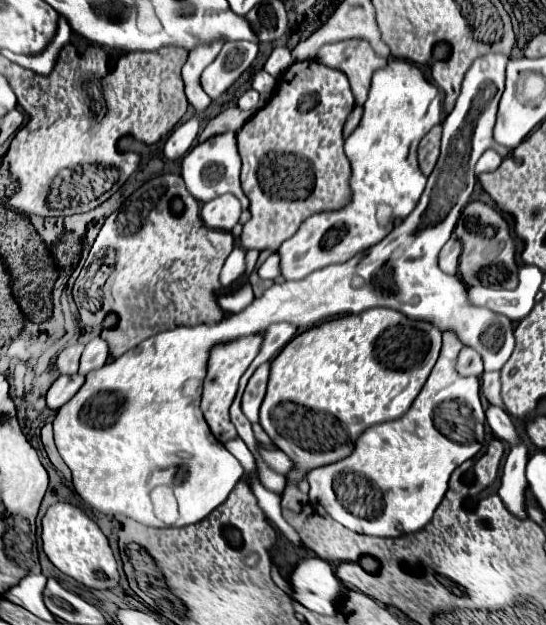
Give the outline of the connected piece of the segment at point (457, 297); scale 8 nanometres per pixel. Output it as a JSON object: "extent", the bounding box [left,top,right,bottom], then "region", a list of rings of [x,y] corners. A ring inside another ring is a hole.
{"extent":[54,53,514,527],"region":[[[488,53],[474,61],[464,77],[452,113],[442,123],[442,153],[416,209],[380,243],[354,255],[350,261],[328,265],[300,281],[274,283],[244,311],[224,317],[220,323],[162,331],[86,375],[82,391],[56,413],[54,439],[64,463],[72,471],[76,493],[88,505],[102,513],[122,513],[142,525],[166,527],[152,513],[150,491],[158,485],[168,485],[180,507],[176,527],[184,527],[202,521],[226,501],[244,475],[242,465],[216,441],[198,401],[182,395],[182,383],[206,375],[210,347],[242,335],[262,333],[262,327],[268,327],[268,323],[288,321],[306,329],[332,315],[390,307],[410,319],[432,321],[442,331],[456,331],[464,345],[480,353],[484,371],[502,369],[514,351],[510,319],[470,305],[466,285],[460,277],[440,271],[438,253],[470,201],[476,185],[474,165],[478,157],[494,145],[492,129],[504,91],[506,63],[508,55],[504,53]]]}

